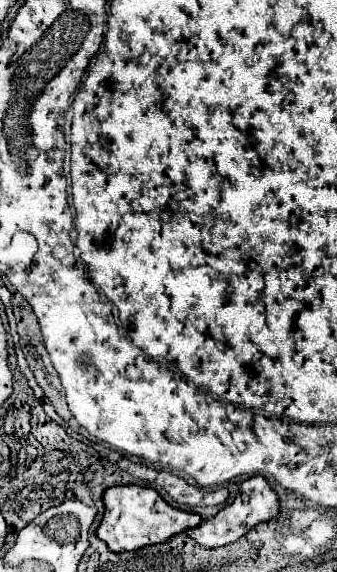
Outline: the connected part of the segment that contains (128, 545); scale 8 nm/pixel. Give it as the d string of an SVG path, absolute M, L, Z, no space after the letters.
M132 484L108 488L104 492L104 504L106 512L96 530L96 536L104 540L112 552L130 552L152 544L162 544L164 540L170 540L180 532L196 528L202 522L198 514L184 512L166 504L154 488L142 488Z

